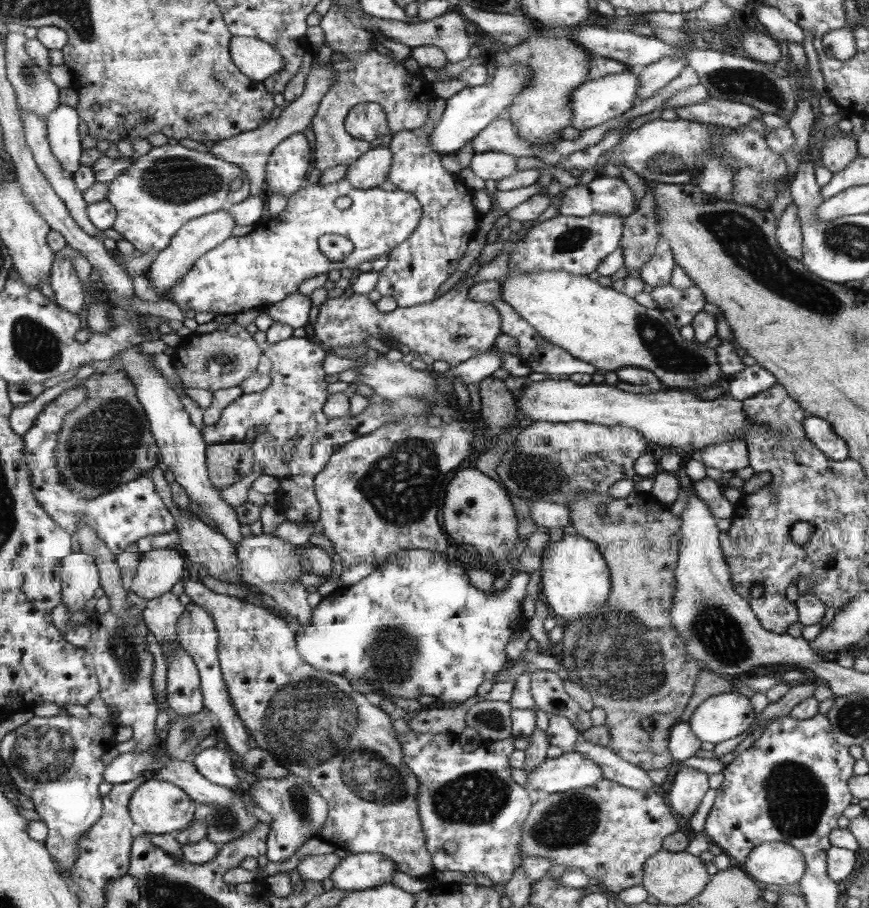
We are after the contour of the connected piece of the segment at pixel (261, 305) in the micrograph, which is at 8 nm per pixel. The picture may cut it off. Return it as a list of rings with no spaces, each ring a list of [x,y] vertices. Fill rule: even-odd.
[[[346,177],[332,184],[318,182],[307,184],[288,199],[287,205],[278,216],[258,223],[247,235],[231,236],[220,246],[202,255],[194,268],[170,287],[162,298],[174,302],[174,305],[178,305],[178,309],[184,313],[194,310],[195,313],[217,316],[237,315],[250,310],[264,312],[277,302],[298,293],[298,286],[306,278],[324,273],[335,276],[343,268],[358,268],[362,262],[370,262],[389,254],[397,244],[404,243],[413,234],[422,219],[422,214],[421,201],[413,193],[400,189],[393,191],[386,191],[380,187],[359,189],[350,184]],[[338,196],[348,196],[352,200],[351,206],[346,209],[337,208],[334,202]],[[324,234],[346,236],[354,244],[353,251],[341,261],[330,261],[318,249],[318,238]]]

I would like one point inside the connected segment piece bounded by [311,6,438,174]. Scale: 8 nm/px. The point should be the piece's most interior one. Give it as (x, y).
(406, 99)

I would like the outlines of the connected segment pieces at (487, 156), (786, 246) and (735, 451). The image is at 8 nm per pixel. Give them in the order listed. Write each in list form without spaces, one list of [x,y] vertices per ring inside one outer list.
[[[476,153],[471,160],[470,168],[475,172],[476,176],[486,180],[500,180],[512,173],[518,171],[516,161],[518,157],[507,155],[504,153]]]
[[[792,202],[782,212],[775,232],[777,243],[790,258],[800,260],[803,255],[803,236],[797,206]]]
[[[736,437],[736,439],[702,449],[697,457],[706,466],[718,468],[722,472],[735,473],[740,468],[749,466],[748,454],[745,440]]]

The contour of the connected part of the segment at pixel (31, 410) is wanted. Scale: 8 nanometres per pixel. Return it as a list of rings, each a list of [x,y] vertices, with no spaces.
[[[82,366],[75,378],[73,377],[71,380],[66,380],[66,382],[62,382],[58,386],[45,388],[45,390],[32,401],[14,406],[13,412],[9,416],[13,432],[21,434],[24,437],[24,434],[28,432],[28,429],[34,424],[36,417],[41,413],[41,410],[43,410],[43,406],[46,406],[51,400],[54,400],[61,392],[64,392],[68,388],[74,388],[76,383],[84,381],[90,374],[95,373],[95,368]]]

